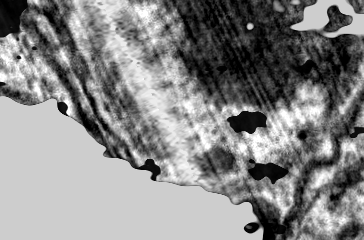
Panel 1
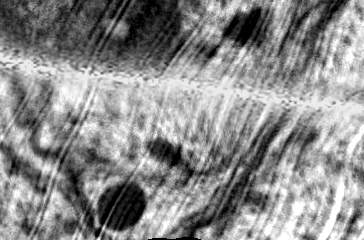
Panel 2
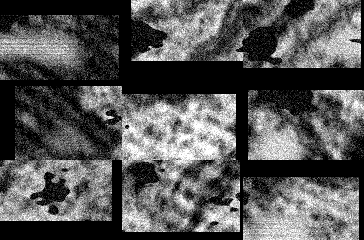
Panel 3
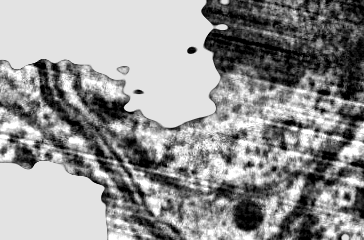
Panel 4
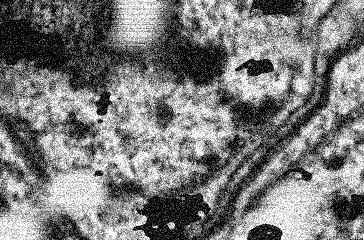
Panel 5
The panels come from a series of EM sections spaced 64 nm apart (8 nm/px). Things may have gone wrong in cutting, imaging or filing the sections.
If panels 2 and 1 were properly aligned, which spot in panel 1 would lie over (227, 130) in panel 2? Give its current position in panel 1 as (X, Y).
(136, 115)

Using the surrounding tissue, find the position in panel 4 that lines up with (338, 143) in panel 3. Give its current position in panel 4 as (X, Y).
(275, 203)

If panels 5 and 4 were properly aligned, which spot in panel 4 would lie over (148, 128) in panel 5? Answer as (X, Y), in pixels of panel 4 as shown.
(213, 127)

